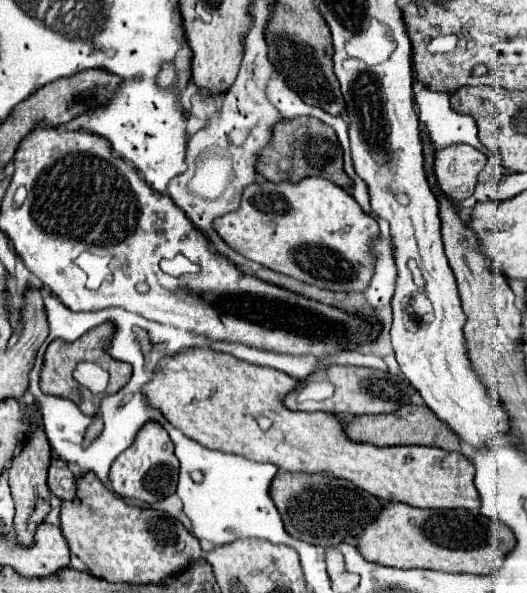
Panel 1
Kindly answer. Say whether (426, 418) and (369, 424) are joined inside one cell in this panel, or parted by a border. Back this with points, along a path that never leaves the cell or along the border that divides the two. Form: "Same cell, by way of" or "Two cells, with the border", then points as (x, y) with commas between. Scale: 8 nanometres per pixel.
Same cell, by way of (398, 426)

